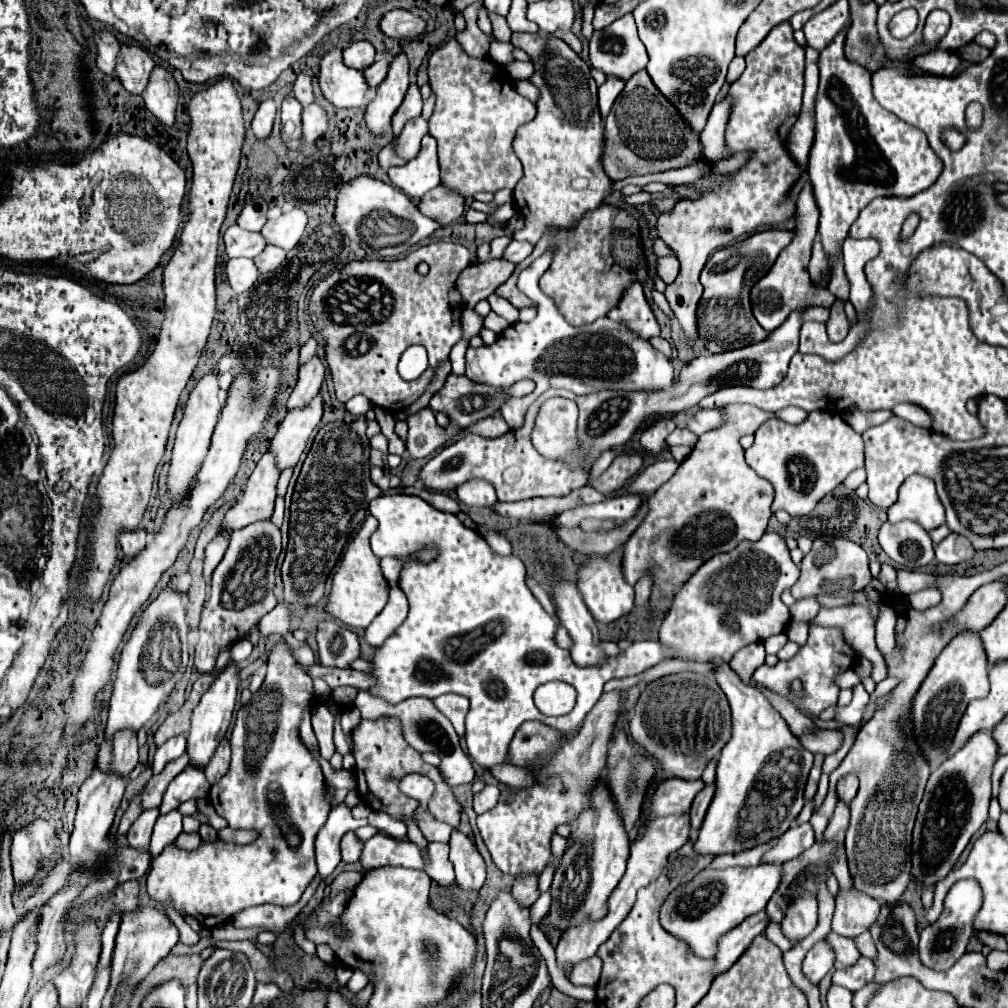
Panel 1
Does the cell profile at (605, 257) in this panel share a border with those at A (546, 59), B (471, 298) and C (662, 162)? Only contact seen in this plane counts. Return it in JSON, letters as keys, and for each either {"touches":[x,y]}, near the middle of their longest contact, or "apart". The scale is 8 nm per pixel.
{"A":{"touches":[567,230]},"B":{"touches":[505,280]},"C":"apart"}

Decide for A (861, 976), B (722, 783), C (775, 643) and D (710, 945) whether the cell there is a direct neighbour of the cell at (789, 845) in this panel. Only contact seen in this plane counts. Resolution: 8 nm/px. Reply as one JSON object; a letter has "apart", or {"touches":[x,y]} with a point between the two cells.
{"A":"apart","B":{"touches":[781,835]},"C":"apart","D":{"touches":[771,863]}}

